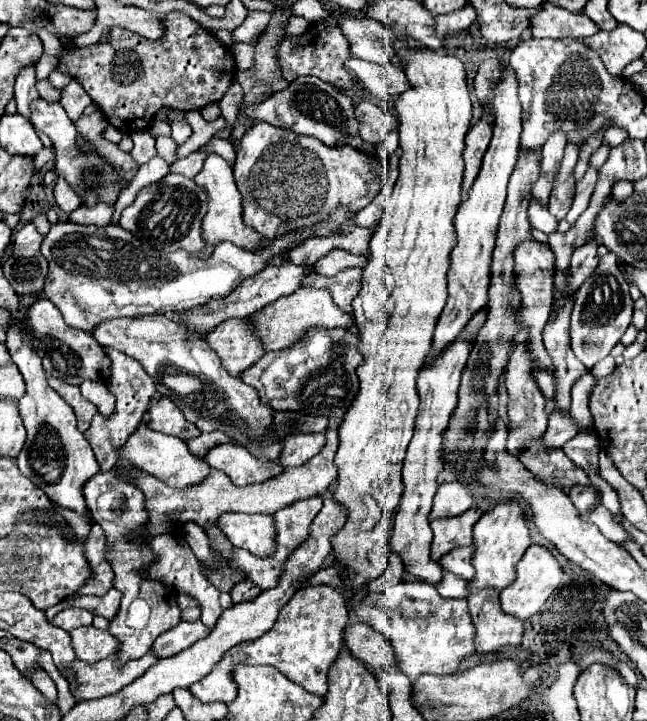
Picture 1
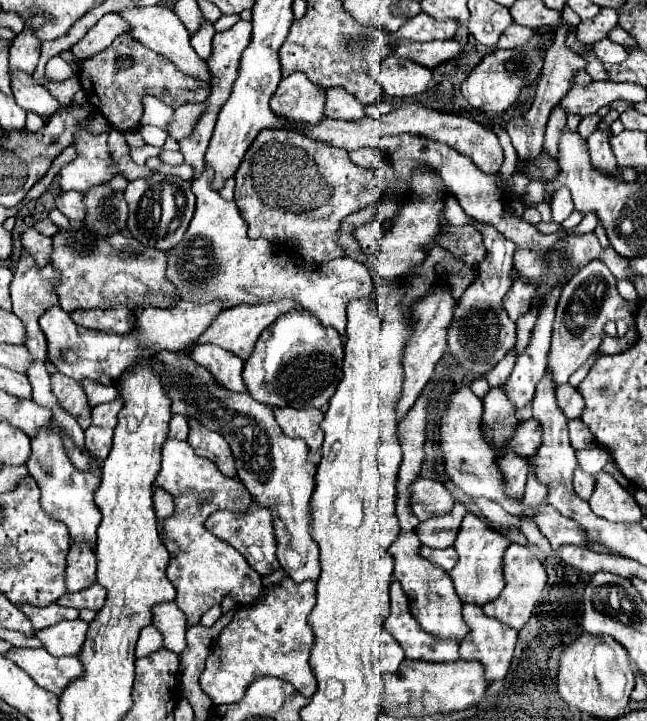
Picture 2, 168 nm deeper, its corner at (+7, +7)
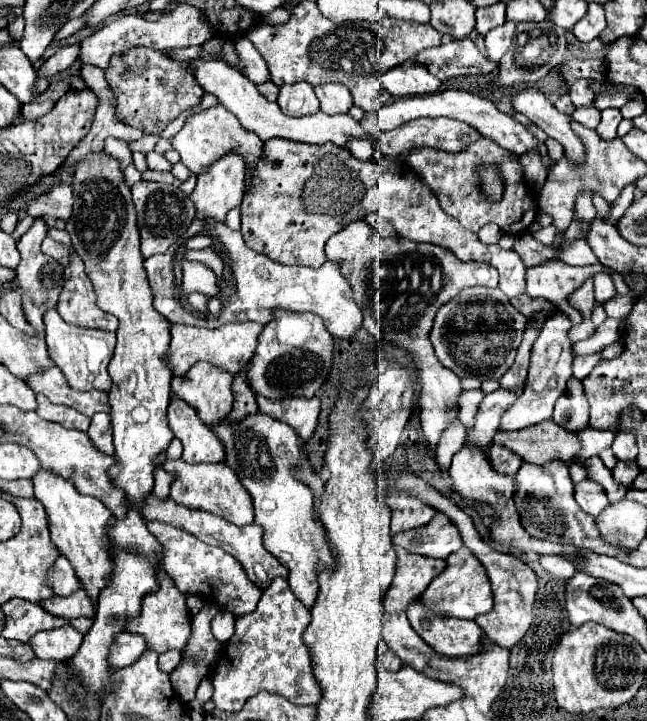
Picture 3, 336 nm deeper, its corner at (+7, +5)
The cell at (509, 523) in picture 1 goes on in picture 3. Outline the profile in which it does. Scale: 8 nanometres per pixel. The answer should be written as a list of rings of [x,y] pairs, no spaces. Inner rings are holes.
[[[464,545],[456,553],[452,553],[446,561],[448,561],[448,567],[438,577],[434,577],[434,581],[424,591],[422,599],[436,613],[440,613],[440,615],[452,615],[452,617],[460,617],[460,619],[474,619],[480,613],[492,611],[494,599],[492,599],[490,579],[484,573],[484,567],[478,561],[478,557]]]

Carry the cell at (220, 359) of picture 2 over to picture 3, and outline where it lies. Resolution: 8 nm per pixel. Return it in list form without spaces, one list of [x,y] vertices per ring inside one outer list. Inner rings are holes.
[[[198,361],[196,365],[190,367],[190,371],[186,375],[172,379],[172,393],[176,393],[190,407],[194,407],[206,425],[212,425],[212,423],[216,423],[216,419],[224,419],[232,411],[234,377],[236,377],[234,373],[224,371],[222,367],[216,367],[208,361]]]

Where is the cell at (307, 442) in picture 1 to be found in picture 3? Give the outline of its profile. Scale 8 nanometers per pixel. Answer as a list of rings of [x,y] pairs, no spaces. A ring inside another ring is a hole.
[[[258,397],[258,409],[282,423],[288,423],[302,441],[308,441],[318,425],[320,399],[284,399],[284,403],[272,403],[270,399]]]

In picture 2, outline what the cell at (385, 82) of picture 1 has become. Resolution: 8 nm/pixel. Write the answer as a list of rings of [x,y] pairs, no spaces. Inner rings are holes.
[[[390,55],[382,63],[382,87],[392,97],[420,95],[430,87],[432,69],[416,65],[404,57]]]

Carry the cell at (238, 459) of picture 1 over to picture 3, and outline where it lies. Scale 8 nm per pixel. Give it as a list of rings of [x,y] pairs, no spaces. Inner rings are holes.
[[[170,401],[168,421],[172,433],[182,441],[184,453],[182,459],[186,463],[222,463],[224,461],[224,445],[212,433],[208,425],[204,425],[198,413],[184,401]]]

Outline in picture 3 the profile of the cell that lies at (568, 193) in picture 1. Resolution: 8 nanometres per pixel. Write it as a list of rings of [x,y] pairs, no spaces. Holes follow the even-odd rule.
[[[580,79],[576,81],[572,87],[570,87],[570,99],[574,103],[576,109],[580,107],[588,107],[594,103],[594,97],[592,97],[592,91],[588,91],[588,79]]]

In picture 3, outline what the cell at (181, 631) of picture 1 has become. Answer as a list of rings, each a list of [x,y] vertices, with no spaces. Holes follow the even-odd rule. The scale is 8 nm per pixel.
[[[122,631],[116,637],[116,643],[112,643],[112,655],[108,657],[108,661],[120,669],[120,667],[128,667],[132,663],[136,663],[136,659],[140,659],[140,655],[146,651],[146,639],[144,635],[136,635],[136,633],[128,633]]]

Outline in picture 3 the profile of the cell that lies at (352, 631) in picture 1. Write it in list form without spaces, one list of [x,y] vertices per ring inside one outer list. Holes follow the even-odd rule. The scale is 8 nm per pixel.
[[[380,643],[376,665],[380,669],[386,669],[386,671],[398,671],[402,667],[402,659],[396,653],[392,653],[392,649],[388,649],[384,643]]]

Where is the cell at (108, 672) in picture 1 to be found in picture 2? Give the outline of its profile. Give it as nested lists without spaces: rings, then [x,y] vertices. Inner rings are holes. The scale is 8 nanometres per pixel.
[[[44,647],[10,649],[4,655],[24,669],[36,681],[36,685],[56,695],[60,695],[70,681],[82,675],[82,663],[78,657],[52,657]]]

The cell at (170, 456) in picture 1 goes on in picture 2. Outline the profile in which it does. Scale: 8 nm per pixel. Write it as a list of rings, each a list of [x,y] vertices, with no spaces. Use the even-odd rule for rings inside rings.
[[[168,439],[164,443],[162,469],[156,477],[156,485],[174,497],[174,513],[160,521],[160,525],[162,533],[178,543],[178,553],[170,559],[168,579],[176,589],[176,605],[186,613],[188,627],[196,625],[212,605],[220,605],[226,595],[238,605],[250,605],[264,589],[260,575],[234,547],[220,541],[204,527],[206,517],[218,509],[248,511],[252,497],[246,487],[236,477],[224,477],[212,461],[198,457],[186,441],[178,439]]]

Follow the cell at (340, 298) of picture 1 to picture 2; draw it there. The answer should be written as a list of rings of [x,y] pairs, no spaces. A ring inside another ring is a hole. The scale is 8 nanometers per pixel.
[[[204,169],[202,177],[192,181],[192,193],[196,195],[194,217],[186,229],[184,241],[168,251],[168,279],[180,289],[180,301],[220,301],[224,309],[230,309],[242,303],[256,305],[256,301],[280,301],[288,297],[344,337],[348,301],[372,295],[372,277],[366,265],[348,257],[332,259],[328,263],[312,263],[304,261],[284,245],[278,249],[266,239],[250,239],[236,203],[224,201],[220,193],[212,191],[210,179],[212,171]],[[198,237],[208,241],[208,247],[214,251],[214,271],[200,269],[192,263],[190,249],[192,241]]]

